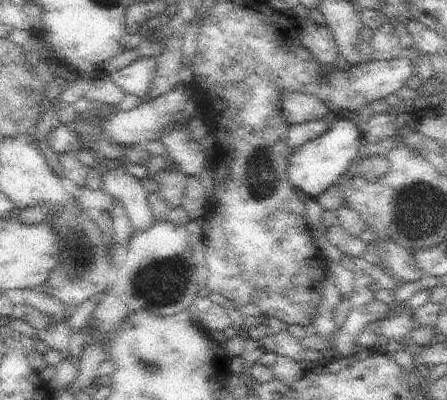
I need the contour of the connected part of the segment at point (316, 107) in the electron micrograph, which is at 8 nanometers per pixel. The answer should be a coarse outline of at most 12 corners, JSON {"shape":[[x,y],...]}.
{"shape":[[308,93],[283,102],[290,125],[325,119],[331,110]]}

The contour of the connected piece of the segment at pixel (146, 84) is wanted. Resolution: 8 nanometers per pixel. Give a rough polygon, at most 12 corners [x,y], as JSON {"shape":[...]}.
{"shape":[[156,57],[138,58],[110,76],[141,102],[150,102]]}

